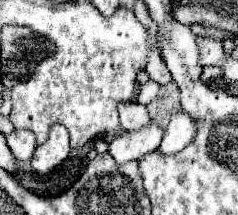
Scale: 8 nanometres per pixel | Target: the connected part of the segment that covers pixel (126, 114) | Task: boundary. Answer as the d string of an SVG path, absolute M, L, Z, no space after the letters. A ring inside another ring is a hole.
M126 103L118 107L120 111L120 125L124 131L134 131L134 129L142 129L146 125L150 125L152 115L146 111L144 105L140 103Z

